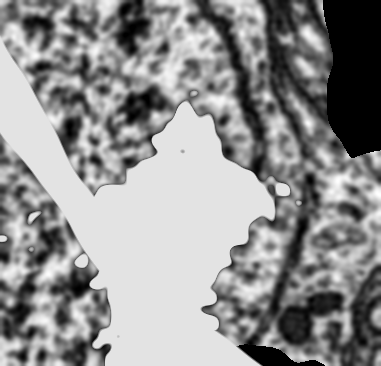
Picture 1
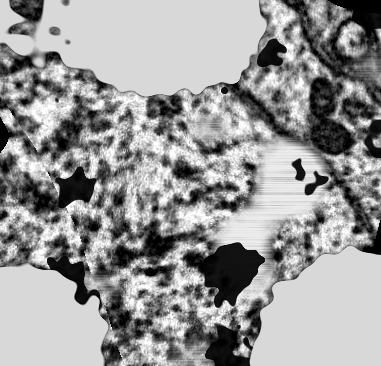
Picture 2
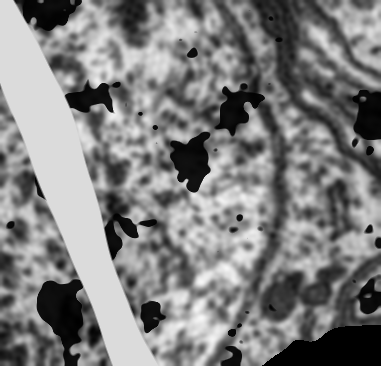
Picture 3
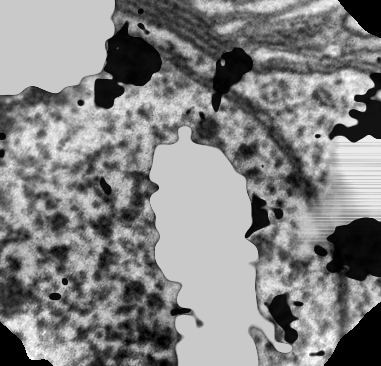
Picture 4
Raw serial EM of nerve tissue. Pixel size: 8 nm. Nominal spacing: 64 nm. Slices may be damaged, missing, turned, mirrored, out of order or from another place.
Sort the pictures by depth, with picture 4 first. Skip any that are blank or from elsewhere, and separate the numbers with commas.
4, 3, 2, 1

